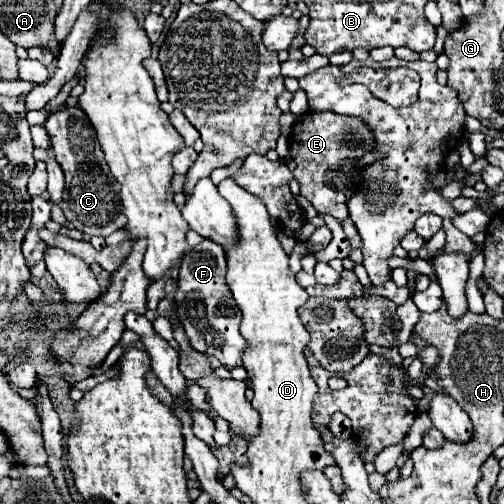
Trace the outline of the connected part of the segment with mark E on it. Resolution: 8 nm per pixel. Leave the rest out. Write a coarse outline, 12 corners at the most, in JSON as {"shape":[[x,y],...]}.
{"shape":[[304,113],[290,135],[294,177],[342,221],[372,149],[360,119]]}

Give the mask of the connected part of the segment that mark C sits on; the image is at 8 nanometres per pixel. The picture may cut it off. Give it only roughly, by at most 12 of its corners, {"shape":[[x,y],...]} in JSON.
{"shape":[[80,107],[44,123],[66,175],[66,219],[108,237],[124,227],[120,185]]}

